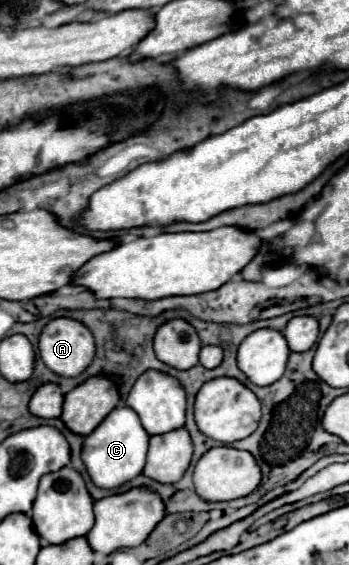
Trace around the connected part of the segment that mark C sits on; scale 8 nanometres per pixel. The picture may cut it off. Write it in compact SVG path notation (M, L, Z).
M128 405L116 407L90 435L84 437L82 461L88 469L90 479L102 489L118 489L126 481L142 473L146 463L150 435L144 431L140 417Z

